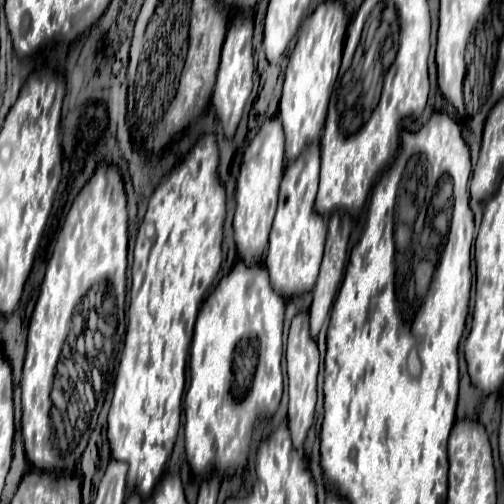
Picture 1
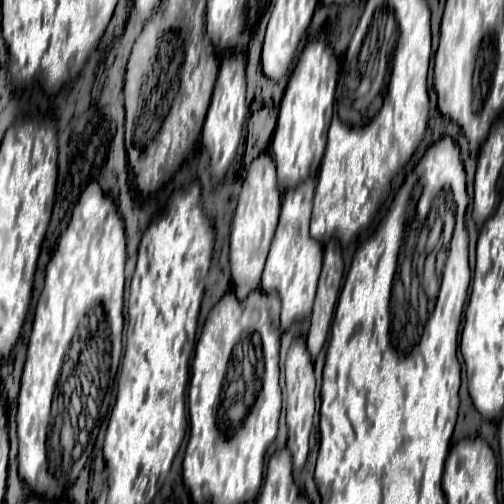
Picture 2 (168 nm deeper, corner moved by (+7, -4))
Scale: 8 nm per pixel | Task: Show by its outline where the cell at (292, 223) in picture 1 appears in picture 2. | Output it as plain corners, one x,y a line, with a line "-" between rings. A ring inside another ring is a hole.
309,179
301,183
297,189
291,189
283,197
281,205
281,217
279,227
267,257
267,265
263,271
261,291
271,293
277,291
281,297
281,317
279,325
281,331
289,331
289,327
295,321
307,319
313,309
315,293
317,293
317,281
321,273
323,263
323,245
309,235
309,219
311,219
311,205
315,193
315,179

